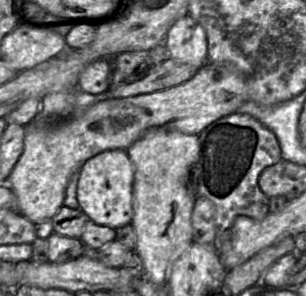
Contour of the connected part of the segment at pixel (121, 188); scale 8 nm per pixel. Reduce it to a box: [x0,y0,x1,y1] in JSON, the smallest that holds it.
[77,149,133,229]

